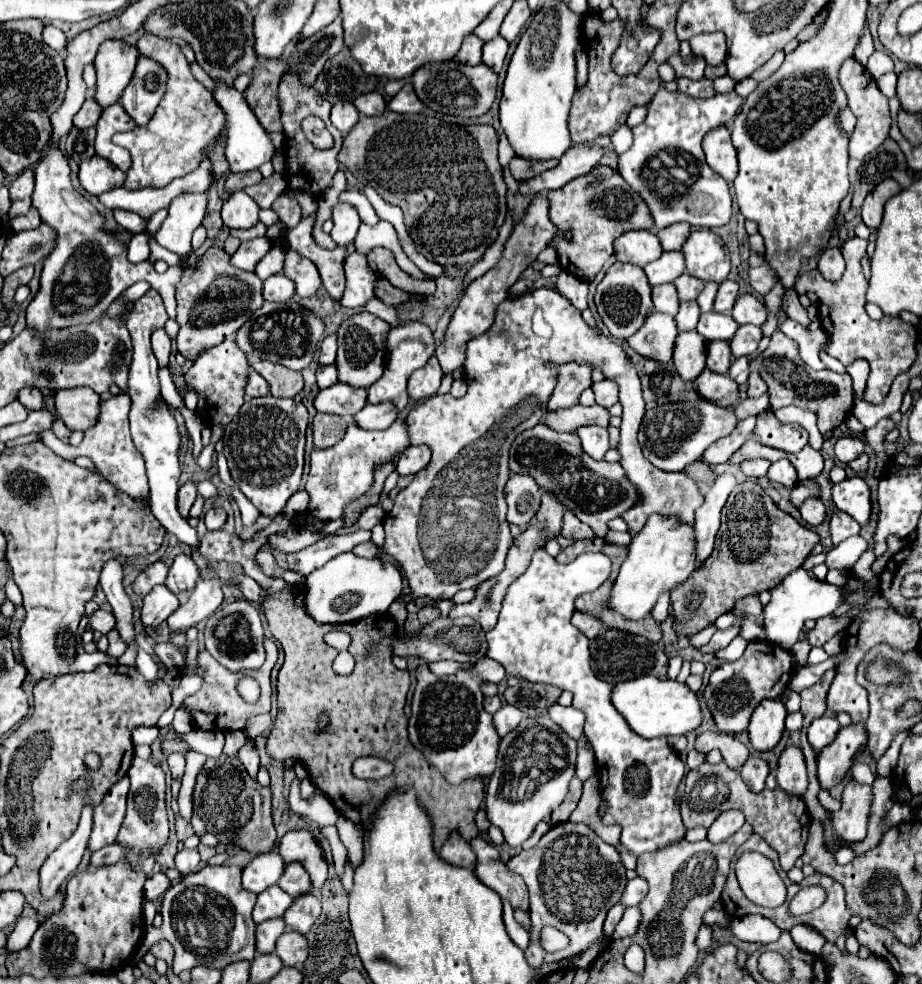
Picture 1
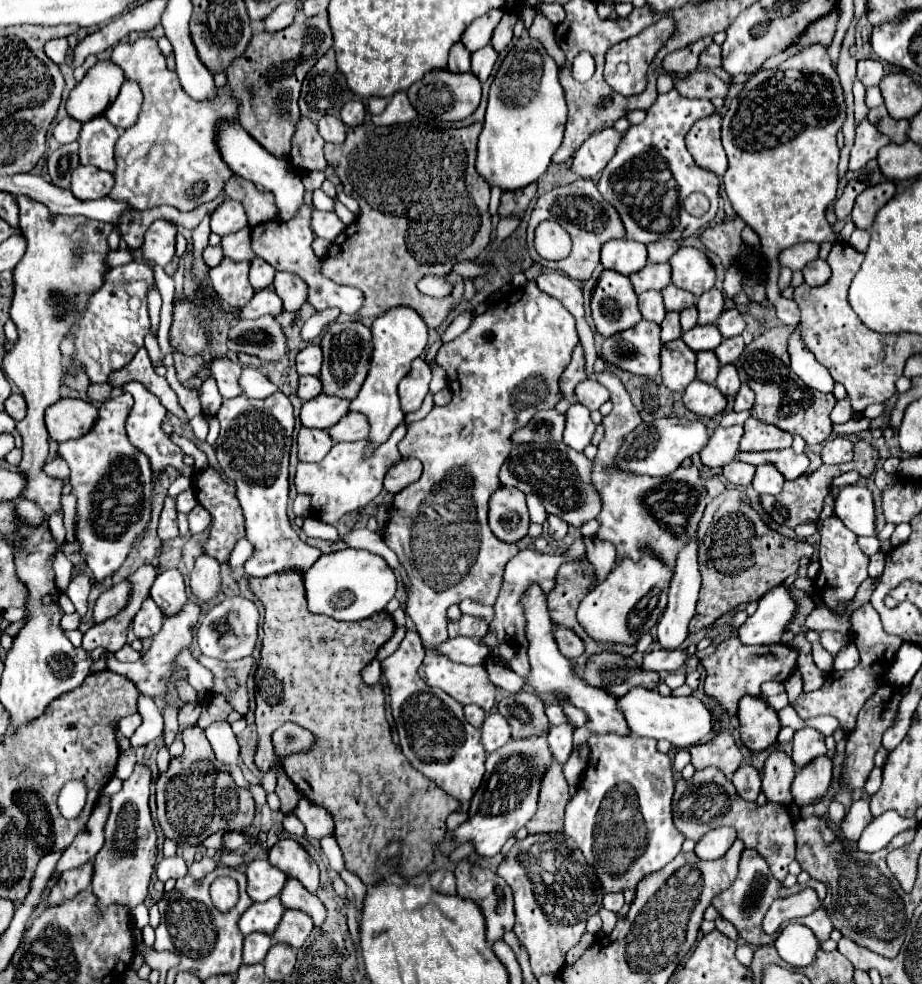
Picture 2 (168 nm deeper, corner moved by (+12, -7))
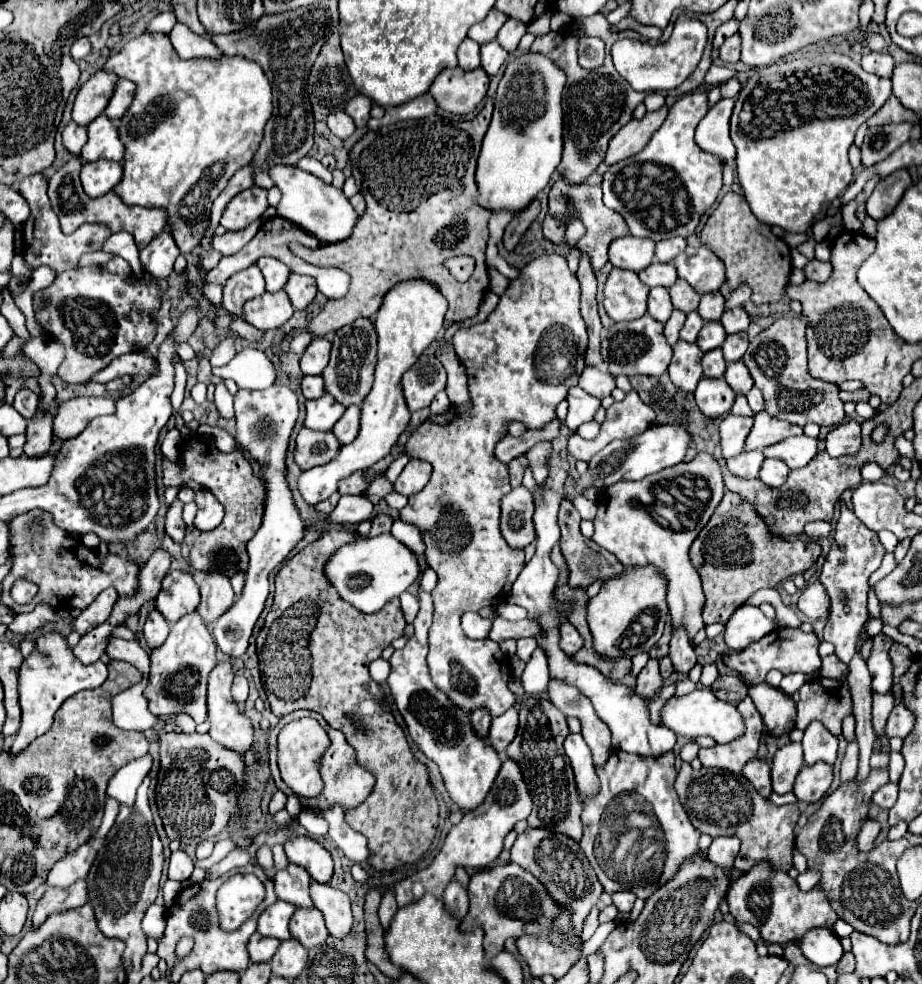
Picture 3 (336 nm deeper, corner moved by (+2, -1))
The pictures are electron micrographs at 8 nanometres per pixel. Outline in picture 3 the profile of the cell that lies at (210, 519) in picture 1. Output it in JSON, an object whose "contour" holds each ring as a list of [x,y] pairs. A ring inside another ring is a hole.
{"contour":[[[199,489],[195,493],[195,503],[197,503],[195,527],[201,531],[215,529],[223,519],[223,505],[207,489]]]}

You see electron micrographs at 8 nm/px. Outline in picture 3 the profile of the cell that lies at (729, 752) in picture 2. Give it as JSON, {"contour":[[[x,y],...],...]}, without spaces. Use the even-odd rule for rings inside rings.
{"contour":[[[745,697],[737,709],[743,717],[745,733],[727,745],[699,749],[699,759],[701,759],[703,767],[721,767],[721,769],[731,769],[733,773],[739,773],[743,769],[743,765],[757,755],[759,737],[763,731],[761,715],[757,713],[757,709],[749,697]]]}

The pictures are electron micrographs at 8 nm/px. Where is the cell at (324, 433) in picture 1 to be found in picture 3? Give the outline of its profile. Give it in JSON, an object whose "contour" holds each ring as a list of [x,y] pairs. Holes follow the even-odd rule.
{"contour":[[[303,427],[297,435],[297,449],[295,449],[295,461],[297,465],[307,471],[317,465],[329,463],[341,449],[339,439],[331,431],[313,431]]]}

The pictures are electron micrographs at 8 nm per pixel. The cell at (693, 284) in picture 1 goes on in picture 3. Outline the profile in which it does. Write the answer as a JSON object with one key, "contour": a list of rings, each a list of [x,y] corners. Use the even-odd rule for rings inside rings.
{"contour":[[[677,279],[675,285],[669,287],[669,295],[671,295],[673,307],[683,311],[683,313],[695,311],[699,301],[701,301],[701,295],[695,293],[695,289],[687,281],[683,281],[683,279]]]}

